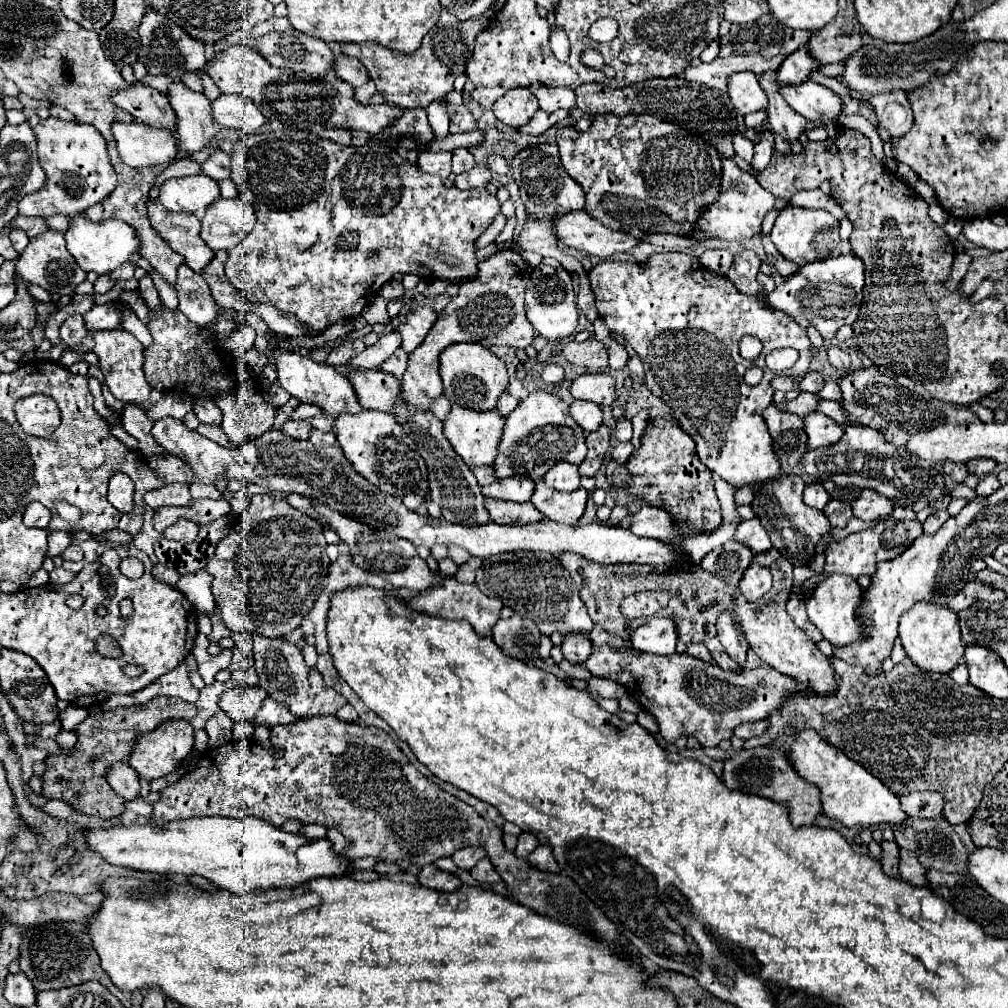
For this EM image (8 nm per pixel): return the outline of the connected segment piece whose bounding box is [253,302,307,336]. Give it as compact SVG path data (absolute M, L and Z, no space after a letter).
M253 302L253 312L257 316L263 318L263 322L267 324L269 330L285 334L285 336L305 336L305 328L301 328L301 324L297 324L297 318L293 314L281 312L269 304L261 304L261 302Z

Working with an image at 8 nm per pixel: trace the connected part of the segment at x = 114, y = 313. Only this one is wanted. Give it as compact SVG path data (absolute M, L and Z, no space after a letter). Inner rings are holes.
M107 302L101 306L93 306L87 314L85 314L85 324L89 326L89 330L113 330L119 328L123 322L123 310L117 306L117 302Z

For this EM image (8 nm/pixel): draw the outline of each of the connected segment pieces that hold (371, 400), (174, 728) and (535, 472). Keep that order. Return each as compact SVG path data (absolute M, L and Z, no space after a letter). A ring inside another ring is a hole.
M361 370L351 376L363 408L391 412L401 394L401 382L385 370Z
M165 720L155 730L137 736L137 742L133 744L133 750L129 754L129 764L137 770L141 778L155 780L173 772L181 764L181 760L191 752L191 748L193 748L193 726L185 720Z
M553 392L529 394L505 420L505 432L501 438L501 456L493 462L497 478L529 476L541 478L553 464L565 460L581 464L587 454L585 432L577 428L577 422L569 414L569 404Z

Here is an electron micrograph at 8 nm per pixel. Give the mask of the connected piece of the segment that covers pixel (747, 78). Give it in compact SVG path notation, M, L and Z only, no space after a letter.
M737 72L729 80L729 96L741 116L767 110L769 100L753 72Z

